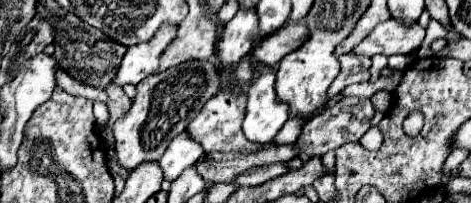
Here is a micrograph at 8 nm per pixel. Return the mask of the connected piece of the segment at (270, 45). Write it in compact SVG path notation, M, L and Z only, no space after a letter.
M287 24L287 26L279 28L279 32L265 36L253 48L253 58L261 64L275 66L285 54L295 50L295 46L301 46L301 42L305 38L307 38L307 26L305 24Z

